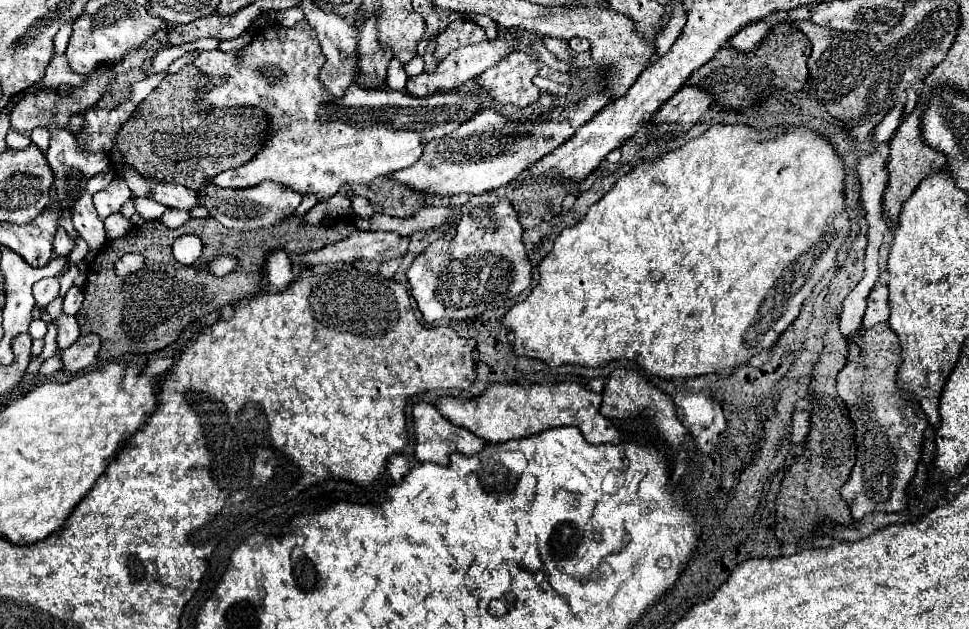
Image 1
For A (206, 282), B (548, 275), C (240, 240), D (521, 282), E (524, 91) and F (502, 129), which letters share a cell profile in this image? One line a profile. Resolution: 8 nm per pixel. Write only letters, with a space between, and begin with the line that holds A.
A C
B
D
E
F

